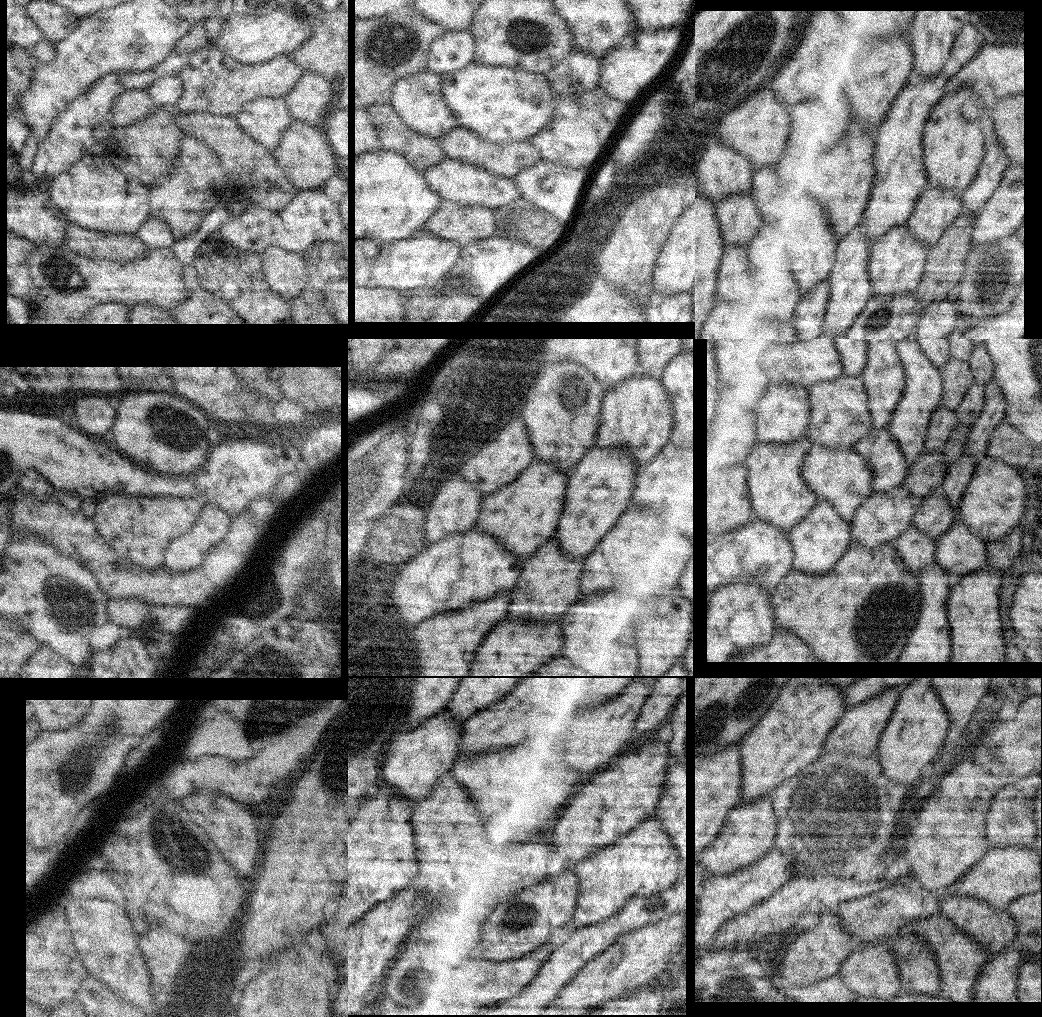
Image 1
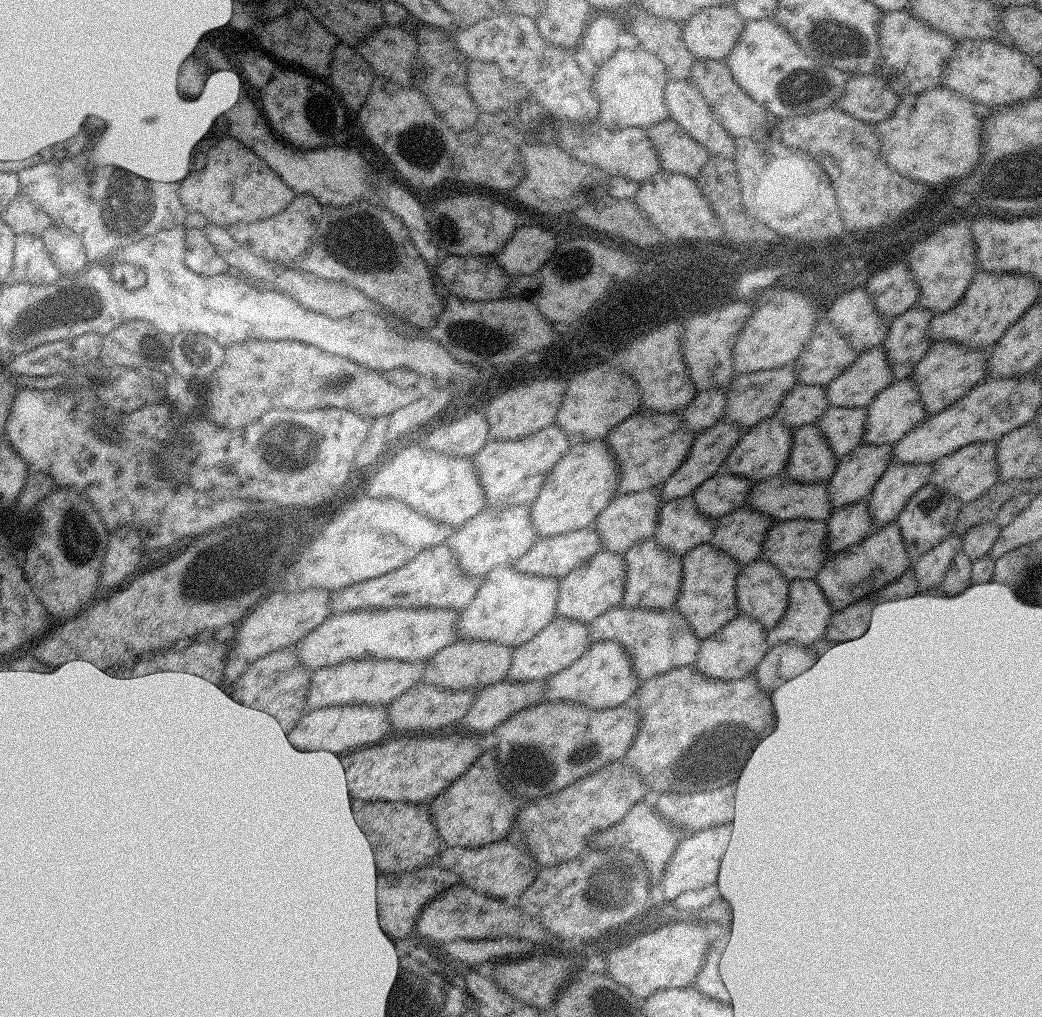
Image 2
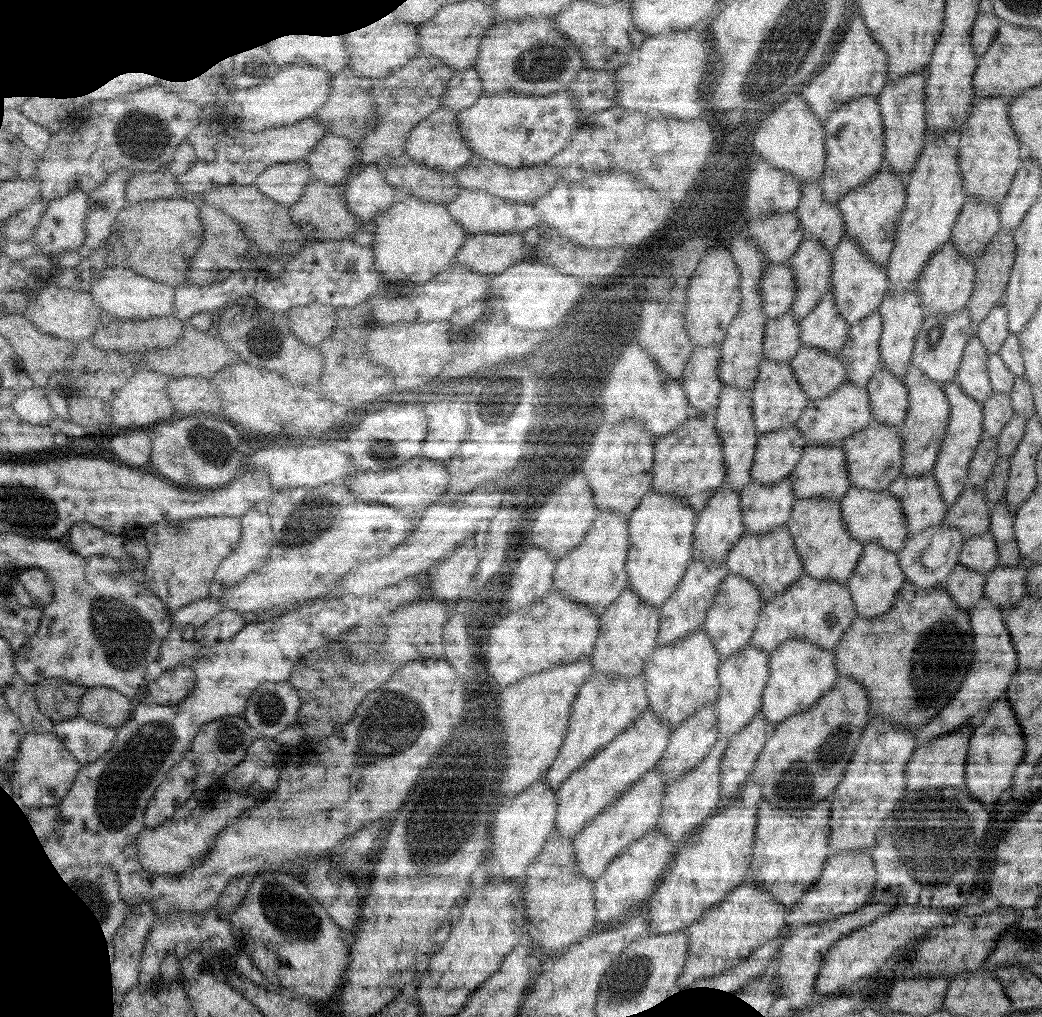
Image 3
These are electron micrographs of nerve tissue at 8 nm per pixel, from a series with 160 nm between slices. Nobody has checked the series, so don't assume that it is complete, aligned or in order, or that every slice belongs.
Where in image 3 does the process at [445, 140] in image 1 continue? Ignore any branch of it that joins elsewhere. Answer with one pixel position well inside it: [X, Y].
[524, 184]

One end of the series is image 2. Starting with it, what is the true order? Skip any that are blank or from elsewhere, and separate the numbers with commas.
2, 3, 1

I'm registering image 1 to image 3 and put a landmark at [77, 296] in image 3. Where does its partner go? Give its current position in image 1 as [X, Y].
[56, 206]

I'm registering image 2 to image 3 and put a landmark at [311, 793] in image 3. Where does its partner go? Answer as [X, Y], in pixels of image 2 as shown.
[174, 449]

